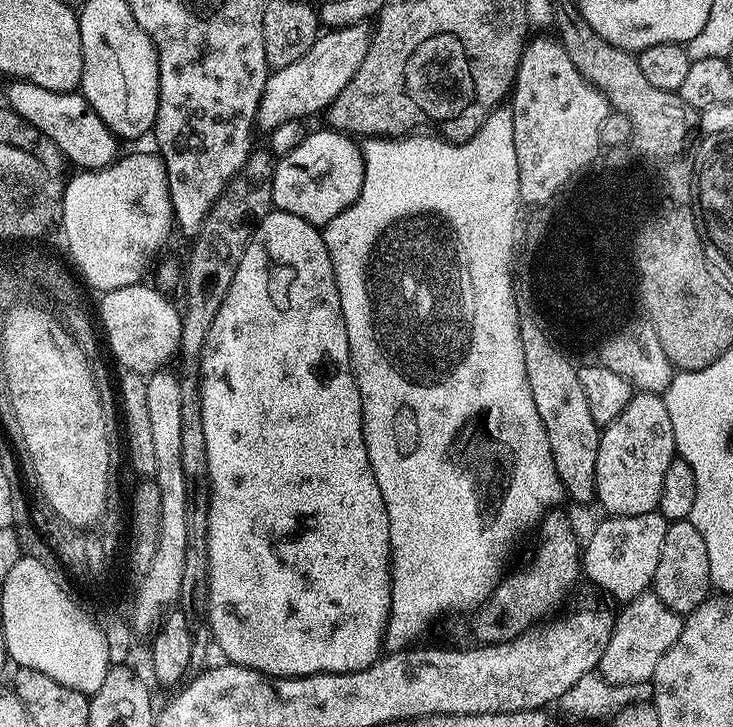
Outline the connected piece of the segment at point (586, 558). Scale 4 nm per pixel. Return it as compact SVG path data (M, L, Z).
M659 510L654 512L647 512L646 514L638 514L637 516L608 516L604 521L597 526L592 532L592 537L586 540L582 548L582 572L592 584L597 584L602 591L608 596L613 596L619 602L627 602L633 600L638 594L649 591L652 586L652 579L654 578L654 570L658 570L658 554L662 554L662 538L666 538L666 530L668 529L669 521L665 520L664 516Z

